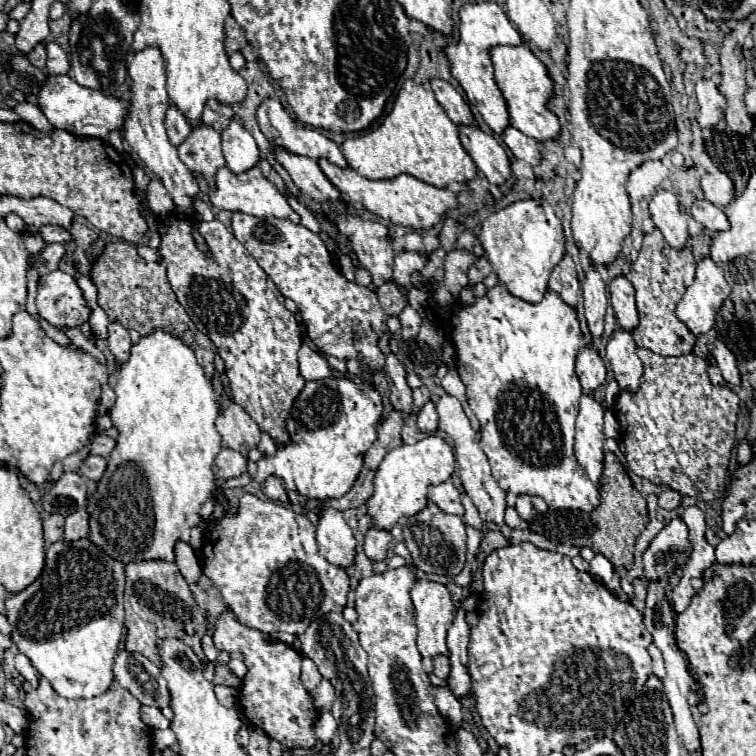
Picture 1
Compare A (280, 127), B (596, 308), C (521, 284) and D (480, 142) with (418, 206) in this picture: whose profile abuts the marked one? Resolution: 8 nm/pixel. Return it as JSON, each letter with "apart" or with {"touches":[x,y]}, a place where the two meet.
{"A":{"touches":[332,162]},"B":"apart","C":"apart","D":"apart"}

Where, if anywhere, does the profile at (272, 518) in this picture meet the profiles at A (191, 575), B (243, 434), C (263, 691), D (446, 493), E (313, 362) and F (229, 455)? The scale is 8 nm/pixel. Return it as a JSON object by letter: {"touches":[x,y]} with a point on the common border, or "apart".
{"A":{"touches":[202,563]},"B":"apart","C":{"touches":[242,623]},"D":"apart","E":"apart","F":"apart"}

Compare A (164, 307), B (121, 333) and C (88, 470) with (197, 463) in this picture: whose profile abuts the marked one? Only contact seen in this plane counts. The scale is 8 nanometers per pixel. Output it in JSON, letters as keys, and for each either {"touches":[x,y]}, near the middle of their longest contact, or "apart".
{"A":{"touches":[184,344]},"B":{"touches":[128,357]},"C":{"touches":[104,471]}}

